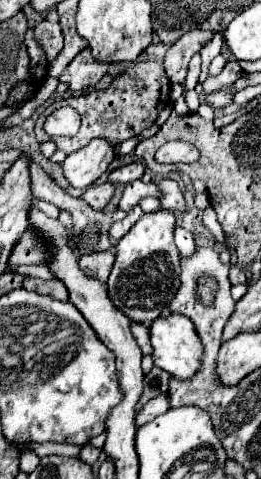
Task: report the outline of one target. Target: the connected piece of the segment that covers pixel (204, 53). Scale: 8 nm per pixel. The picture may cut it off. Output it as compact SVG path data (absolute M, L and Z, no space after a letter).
M215 32L213 41L209 41L200 51L201 56L201 83L209 77L208 68L211 61L220 54L222 46L222 33Z

